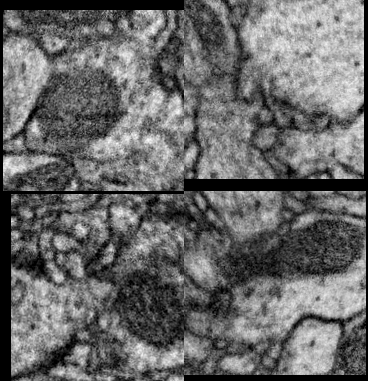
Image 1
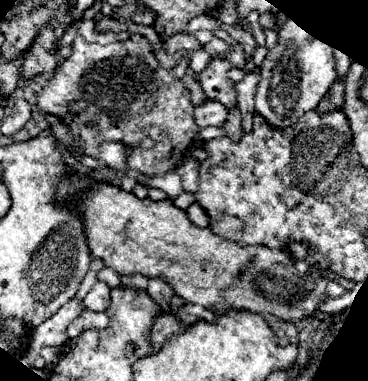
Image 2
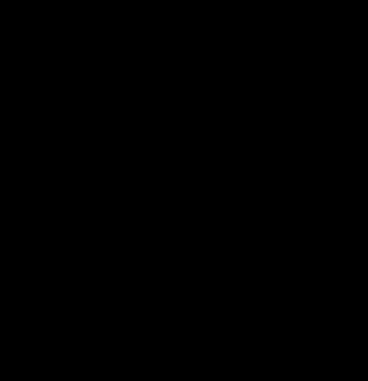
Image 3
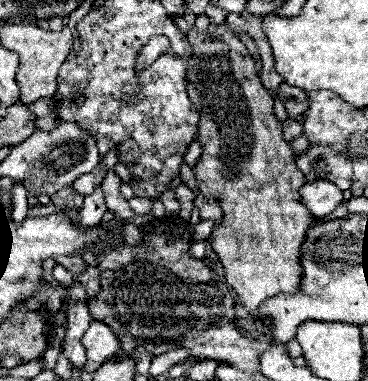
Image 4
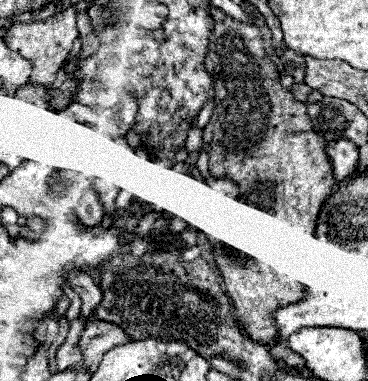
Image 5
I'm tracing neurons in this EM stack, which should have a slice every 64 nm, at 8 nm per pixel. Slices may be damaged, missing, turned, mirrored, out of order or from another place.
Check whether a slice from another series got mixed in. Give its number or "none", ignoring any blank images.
none

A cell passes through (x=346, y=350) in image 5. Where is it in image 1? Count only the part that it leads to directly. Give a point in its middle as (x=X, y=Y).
(x=312, y=348)

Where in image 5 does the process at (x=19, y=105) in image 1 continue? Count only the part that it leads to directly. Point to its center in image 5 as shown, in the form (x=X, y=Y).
(x=49, y=42)

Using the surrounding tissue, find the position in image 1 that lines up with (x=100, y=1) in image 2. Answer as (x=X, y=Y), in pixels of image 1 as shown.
(x=90, y=375)

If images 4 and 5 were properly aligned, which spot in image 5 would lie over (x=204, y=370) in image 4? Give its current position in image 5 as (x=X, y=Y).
(x=202, y=377)

